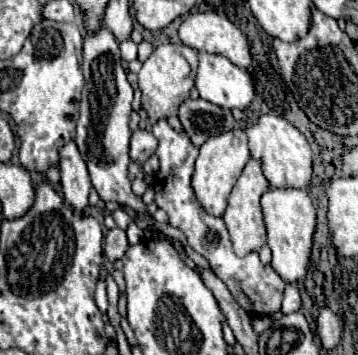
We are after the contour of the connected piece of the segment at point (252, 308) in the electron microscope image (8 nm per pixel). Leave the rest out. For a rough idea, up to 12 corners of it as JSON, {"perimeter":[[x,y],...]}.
{"perimeter":[[157,120],[155,202],[251,316],[279,312],[285,282],[237,256],[193,196],[199,150]]}

